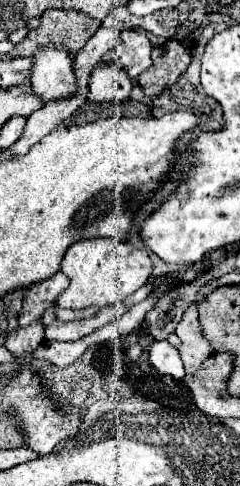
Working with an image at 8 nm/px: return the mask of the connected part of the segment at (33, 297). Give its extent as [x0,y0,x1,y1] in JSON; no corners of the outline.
[18,271,68,327]

